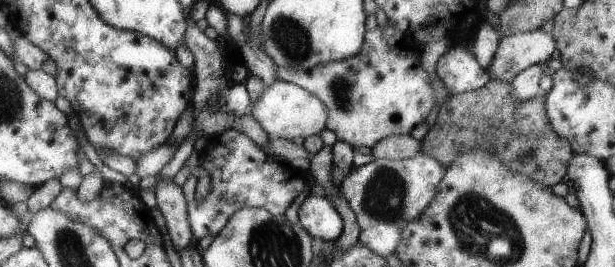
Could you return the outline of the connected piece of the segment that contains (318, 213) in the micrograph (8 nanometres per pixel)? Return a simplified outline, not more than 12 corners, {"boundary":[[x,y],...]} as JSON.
{"boundary":[[310,194],[298,216],[310,235],[336,242],[345,228],[326,195]]}

